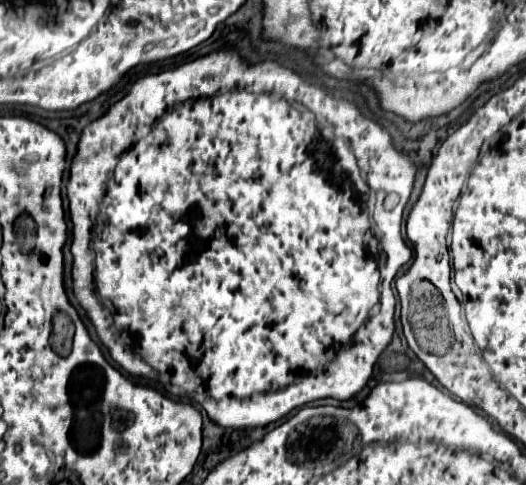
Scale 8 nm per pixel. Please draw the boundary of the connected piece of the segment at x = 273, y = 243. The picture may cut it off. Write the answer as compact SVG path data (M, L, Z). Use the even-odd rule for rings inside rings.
M231 48L211 52L159 74L141 76L131 84L129 92L119 102L115 102L101 118L83 128L71 162L67 198L69 218L73 222L71 278L75 298L95 326L99 340L109 348L109 354L113 354L115 362L127 374L147 380L169 378L155 382L159 382L159 386L173 396L195 396L195 400L203 404L211 422L221 428L263 428L285 418L291 410L321 398L349 400L365 388L377 358L389 346L395 332L395 298L391 292L391 280L413 258L409 244L403 242L401 236L401 220L415 184L415 172L417 168L413 160L403 150L395 148L387 128L367 118L355 102L335 98L330 91L314 85L310 78L295 74L279 62L265 60L247 64L239 52ZM151 122L155 122L151 132L135 142L137 130ZM327 145L331 145L337 158L333 170L327 168ZM343 172L347 173L356 192L366 201L355 196L351 188L343 188Z

